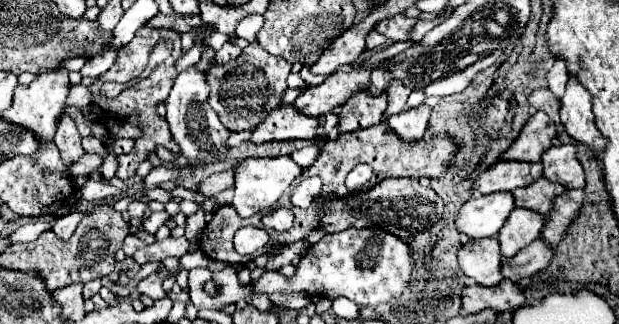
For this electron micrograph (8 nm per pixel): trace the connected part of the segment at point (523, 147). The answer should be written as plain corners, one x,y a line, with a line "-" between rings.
536,111
522,127
518,139
498,155
502,161
540,161
542,151
552,147
556,125
544,111

